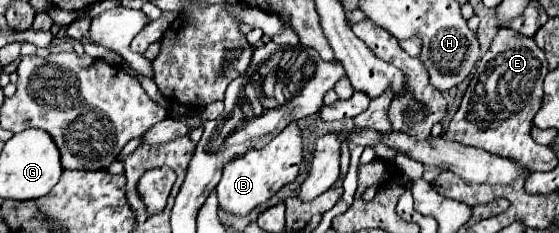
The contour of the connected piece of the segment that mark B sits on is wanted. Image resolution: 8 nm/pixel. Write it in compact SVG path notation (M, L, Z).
M290 122L276 138L272 138L264 148L250 148L244 156L230 160L222 170L222 180L218 182L218 202L224 210L232 214L248 214L254 206L266 202L284 184L298 176L302 162L302 128L298 122Z

